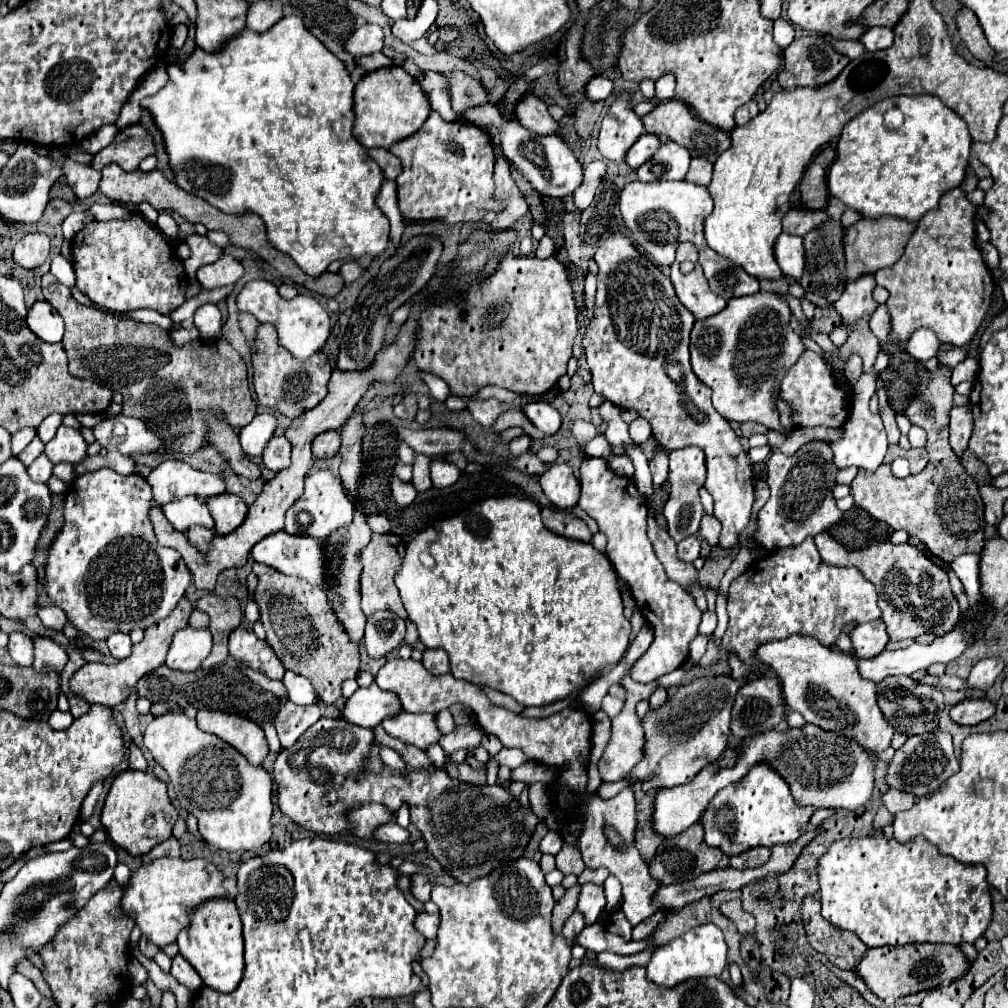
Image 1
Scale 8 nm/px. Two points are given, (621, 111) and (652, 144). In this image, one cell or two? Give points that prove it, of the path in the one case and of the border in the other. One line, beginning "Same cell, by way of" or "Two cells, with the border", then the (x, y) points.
Two cells, with the border (625, 162), (630, 147), (645, 132)

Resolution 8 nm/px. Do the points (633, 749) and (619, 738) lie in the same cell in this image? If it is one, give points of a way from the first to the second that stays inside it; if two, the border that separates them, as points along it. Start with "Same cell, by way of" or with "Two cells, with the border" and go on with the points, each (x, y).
Same cell, by way of (626, 742)

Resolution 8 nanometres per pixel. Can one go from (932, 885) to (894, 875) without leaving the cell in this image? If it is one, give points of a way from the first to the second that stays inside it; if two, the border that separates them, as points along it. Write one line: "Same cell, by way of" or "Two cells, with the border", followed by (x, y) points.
Same cell, by way of (909, 881)

